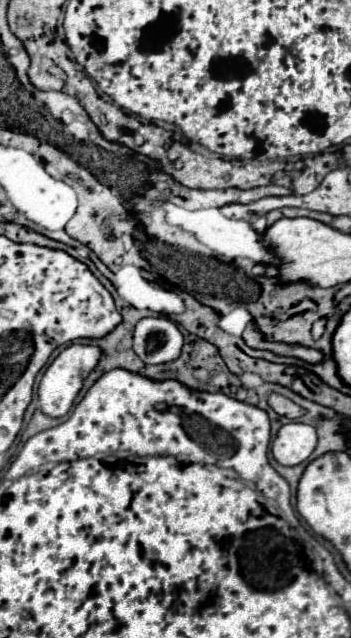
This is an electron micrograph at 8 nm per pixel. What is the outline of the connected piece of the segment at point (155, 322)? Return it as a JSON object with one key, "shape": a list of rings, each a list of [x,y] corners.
{"shape":[[[141,318],[133,334],[133,350],[147,364],[163,364],[181,354],[183,334],[169,318]]]}

